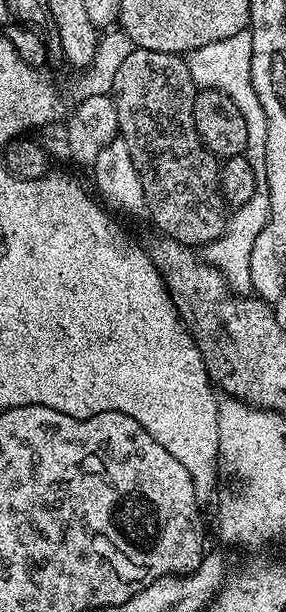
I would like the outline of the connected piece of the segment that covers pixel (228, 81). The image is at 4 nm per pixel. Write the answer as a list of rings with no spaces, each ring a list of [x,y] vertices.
[[[247,28],[236,35],[232,35],[228,39],[220,39],[216,43],[208,43],[204,47],[196,47],[196,51],[185,54],[184,60],[188,71],[192,75],[195,86],[198,89],[215,89],[224,95],[228,95],[228,99],[232,99],[232,103],[236,103],[236,108],[240,110],[240,115],[244,118],[244,124],[248,127],[248,143],[246,144],[244,156],[248,159],[248,163],[258,180],[254,184],[254,194],[252,195],[252,199],[248,199],[248,203],[237,206],[229,214],[225,231],[215,241],[205,246],[204,249],[204,260],[219,269],[222,273],[222,278],[230,286],[231,290],[246,291],[250,289],[252,243],[256,243],[256,235],[260,235],[260,231],[264,231],[266,221],[270,218],[270,188],[268,187],[268,179],[266,178],[268,119],[264,119],[264,107],[260,107],[260,95],[256,95],[256,87],[252,87],[252,35],[250,34],[250,30]]]

